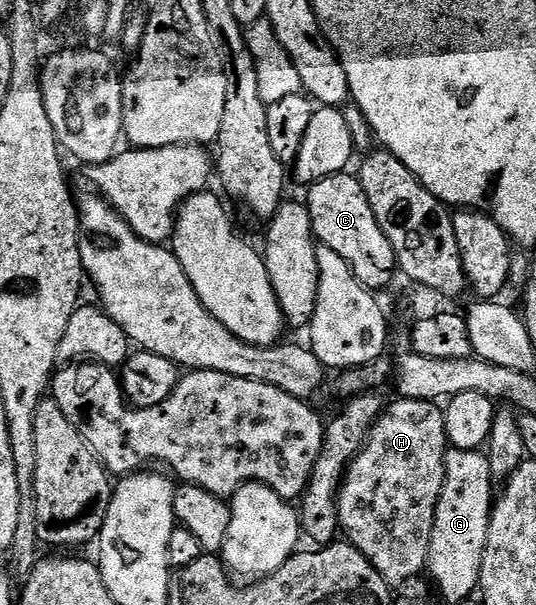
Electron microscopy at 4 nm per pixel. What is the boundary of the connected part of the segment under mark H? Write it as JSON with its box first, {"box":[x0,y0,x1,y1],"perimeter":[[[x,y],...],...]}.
{"box":[338,397,446,588],"perimeter":[[[399,397],[385,407],[363,444],[361,452],[346,468],[346,479],[338,492],[338,525],[345,541],[355,546],[384,576],[392,588],[410,582],[428,566],[430,537],[436,516],[436,504],[444,486],[446,467],[446,415],[441,405],[422,398]]]}

